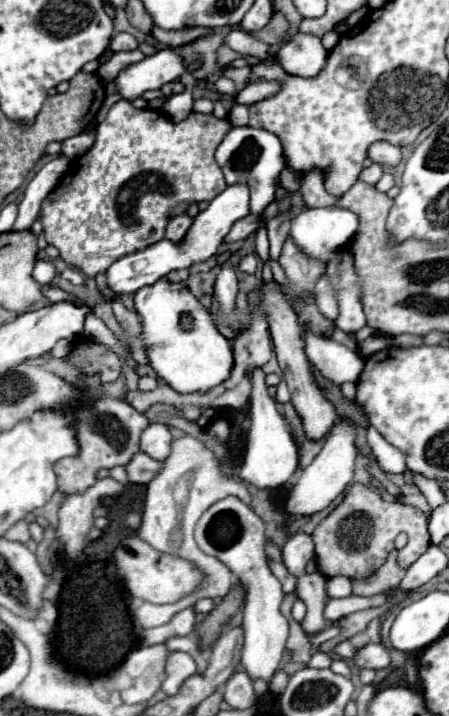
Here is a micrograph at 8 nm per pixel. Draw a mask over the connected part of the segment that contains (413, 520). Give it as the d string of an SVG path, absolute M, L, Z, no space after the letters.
M354 483L348 489L344 501L312 533L318 571L324 577L344 575L348 579L368 581L378 571L378 567L386 563L392 551L392 539L398 533L408 535L410 565L412 565L430 547L428 525L430 525L430 515L426 515L424 511L398 501L388 503L374 489Z

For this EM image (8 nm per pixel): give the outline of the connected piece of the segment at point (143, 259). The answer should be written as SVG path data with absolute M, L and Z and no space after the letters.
M230 185L226 187L216 199L210 201L208 209L200 211L198 217L194 219L192 227L188 229L188 233L182 237L182 241L174 243L170 239L162 239L142 251L130 253L122 259L118 259L116 263L112 263L106 269L106 279L108 279L108 287L110 291L120 297L120 295L128 295L128 293L136 293L140 287L144 285L152 285L158 279L164 279L168 273L172 271L180 271L180 269L188 269L196 263L204 263L210 257L216 255L224 235L230 231L230 227L246 217L248 211L248 203L250 203L250 193L246 193L246 185Z

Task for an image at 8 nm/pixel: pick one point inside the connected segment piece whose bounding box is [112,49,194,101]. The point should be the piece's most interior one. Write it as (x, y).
(152, 72)

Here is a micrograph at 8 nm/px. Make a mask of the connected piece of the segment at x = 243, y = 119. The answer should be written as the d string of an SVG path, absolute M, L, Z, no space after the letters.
M232 105L230 109L230 123L232 125L246 125L248 123L248 107L240 107L240 105Z

